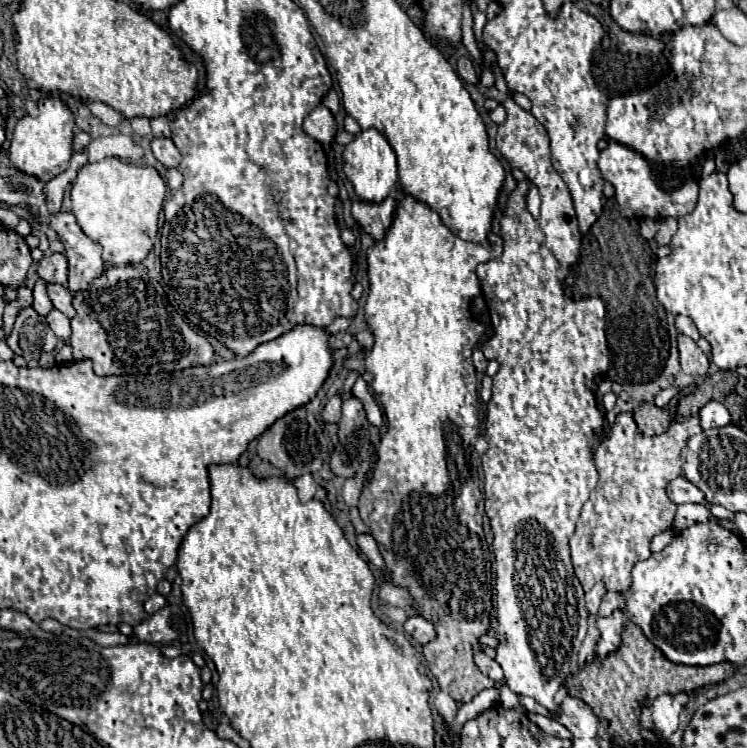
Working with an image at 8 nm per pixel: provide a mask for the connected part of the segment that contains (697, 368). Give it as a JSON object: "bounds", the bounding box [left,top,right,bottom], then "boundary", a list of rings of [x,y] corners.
{"bounds":[679,334,709,376],"boundary":[[[679,334],[679,356],[681,356],[681,370],[691,376],[705,376],[709,370],[709,358],[703,350],[687,336]]]}

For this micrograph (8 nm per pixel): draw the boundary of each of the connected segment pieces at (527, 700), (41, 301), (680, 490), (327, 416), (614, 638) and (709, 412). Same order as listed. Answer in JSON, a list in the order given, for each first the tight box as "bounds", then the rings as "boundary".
[{"bounds":[518,695,553,718],"boundary":[[[518,695],[518,698],[519,702],[527,710],[527,712],[534,712],[553,718],[553,716],[551,716],[551,714],[548,713],[548,710],[546,708],[544,708],[540,704],[537,704],[537,702],[535,702],[535,700],[533,700],[532,698],[522,695]]]},{"bounds":[33,278,53,316],"boundary":[[[39,278],[35,282],[35,288],[33,288],[33,308],[41,316],[47,316],[51,312],[51,308],[53,308],[53,302],[47,296],[47,282],[43,278]]]},{"bounds":[667,476,705,504],"boundary":[[[685,476],[675,478],[669,486],[667,486],[667,494],[675,504],[687,504],[687,502],[705,502],[705,494],[691,484]]]},{"bounds":[323,396,341,424],"boundary":[[[333,396],[323,410],[323,420],[329,424],[337,424],[339,418],[341,418],[341,396]]]},{"bounds":[595,610,625,658],"boundary":[[[615,610],[607,618],[597,618],[597,630],[599,630],[599,640],[595,646],[595,656],[603,658],[613,652],[617,652],[621,644],[621,634],[625,628],[625,618],[623,610]]]},{"bounds":[699,402,731,430],"boundary":[[[709,402],[707,406],[703,406],[699,416],[701,416],[701,428],[703,430],[721,428],[721,426],[731,424],[731,414],[721,402]]]}]

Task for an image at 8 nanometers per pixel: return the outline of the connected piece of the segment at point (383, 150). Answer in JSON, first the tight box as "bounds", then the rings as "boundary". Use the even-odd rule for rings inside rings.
{"bounds":[343,128,397,202],"boundary":[[[375,128],[363,130],[361,134],[355,136],[355,140],[345,148],[343,152],[343,172],[349,178],[349,182],[355,188],[355,194],[363,200],[363,202],[383,202],[391,190],[397,188],[397,158],[393,148],[389,146],[389,142],[385,140],[385,136],[381,132],[377,132]]]}

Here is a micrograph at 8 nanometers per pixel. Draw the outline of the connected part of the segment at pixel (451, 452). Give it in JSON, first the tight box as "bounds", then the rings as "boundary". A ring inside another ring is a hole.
{"bounds":[359,196,503,704],"boundary":[[[405,196],[403,200],[399,200],[393,224],[389,228],[389,232],[385,234],[383,240],[375,242],[369,250],[367,250],[367,264],[369,264],[369,296],[367,296],[367,304],[365,304],[365,320],[375,336],[375,344],[369,352],[369,356],[365,356],[365,368],[367,372],[373,374],[373,382],[371,388],[375,390],[375,394],[379,394],[381,406],[385,410],[385,418],[387,418],[387,432],[381,436],[381,444],[377,450],[377,462],[375,468],[371,472],[371,478],[365,482],[365,488],[361,492],[359,498],[359,516],[365,522],[365,526],[371,530],[371,536],[377,540],[379,546],[383,546],[389,552],[381,552],[383,560],[385,560],[385,568],[387,568],[387,580],[395,586],[405,588],[411,598],[415,600],[415,608],[419,612],[419,616],[423,616],[425,620],[429,620],[435,626],[437,638],[429,644],[423,646],[423,656],[429,662],[429,670],[435,674],[439,686],[443,692],[447,692],[455,702],[467,704],[473,700],[473,696],[477,696],[481,690],[485,688],[493,688],[495,682],[489,676],[483,676],[481,670],[477,668],[477,664],[473,662],[473,654],[475,650],[483,650],[479,638],[483,634],[487,634],[487,630],[491,628],[491,610],[493,610],[493,572],[491,572],[491,552],[485,540],[483,530],[475,530],[475,540],[471,540],[471,532],[469,532],[469,514],[467,514],[467,506],[471,502],[471,506],[475,506],[481,498],[479,492],[479,474],[477,474],[477,464],[479,464],[479,454],[473,448],[473,442],[479,436],[479,394],[478,380],[476,378],[476,370],[471,364],[471,352],[475,348],[475,344],[485,336],[487,328],[485,324],[477,322],[471,318],[469,312],[469,300],[481,294],[481,286],[479,286],[479,278],[475,274],[475,268],[479,262],[491,260],[495,256],[499,256],[503,252],[503,240],[497,234],[491,234],[491,244],[489,246],[481,246],[481,244],[473,244],[473,242],[465,242],[461,238],[457,238],[455,234],[451,234],[451,230],[441,222],[439,214],[435,210],[431,210],[427,204],[417,202],[411,196]]]}

